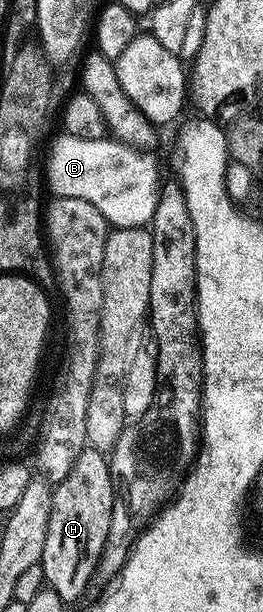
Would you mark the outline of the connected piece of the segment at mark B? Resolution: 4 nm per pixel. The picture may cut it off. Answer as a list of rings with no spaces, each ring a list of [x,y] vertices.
[[[63,133],[47,149],[47,175],[45,185],[51,188],[55,197],[72,197],[85,199],[93,203],[101,215],[107,220],[108,226],[121,229],[137,229],[146,226],[151,216],[155,214],[157,186],[160,184],[159,173],[155,170],[155,161],[151,155],[146,155],[114,139],[77,139],[73,135]]]

